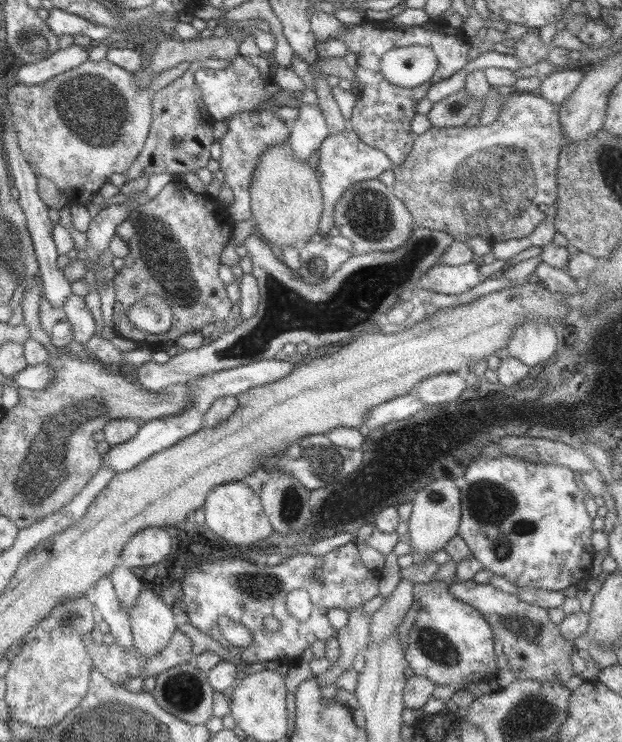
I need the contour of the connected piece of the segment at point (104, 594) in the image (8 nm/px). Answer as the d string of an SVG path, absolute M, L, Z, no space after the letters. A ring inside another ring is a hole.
M108 576L99 578L93 584L94 590L94 609L97 619L102 620L109 628L109 634L113 636L113 643L127 650L132 646L132 636L129 626L128 612L119 606L115 600L111 581Z

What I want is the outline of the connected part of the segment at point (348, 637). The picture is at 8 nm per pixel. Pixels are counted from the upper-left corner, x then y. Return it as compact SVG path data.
M355 607L355 609L351 609L346 613L347 623L337 629L337 633L335 633L339 647L339 658L333 662L326 672L314 677L320 687L335 685L338 675L351 667L353 657L361 654L365 645L369 642L370 616L363 613L361 607Z

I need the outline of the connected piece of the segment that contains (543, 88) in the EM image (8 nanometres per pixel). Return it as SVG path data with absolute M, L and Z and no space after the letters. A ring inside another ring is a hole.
M579 66L559 68L541 78L536 93L541 95L545 101L557 105L569 96L569 93L577 86L581 77Z

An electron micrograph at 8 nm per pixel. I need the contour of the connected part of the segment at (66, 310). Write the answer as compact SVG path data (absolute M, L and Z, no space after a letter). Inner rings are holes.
M73 293L63 301L62 312L65 320L69 322L72 330L72 339L81 345L95 334L95 325L91 313L87 311L83 297L77 296Z

